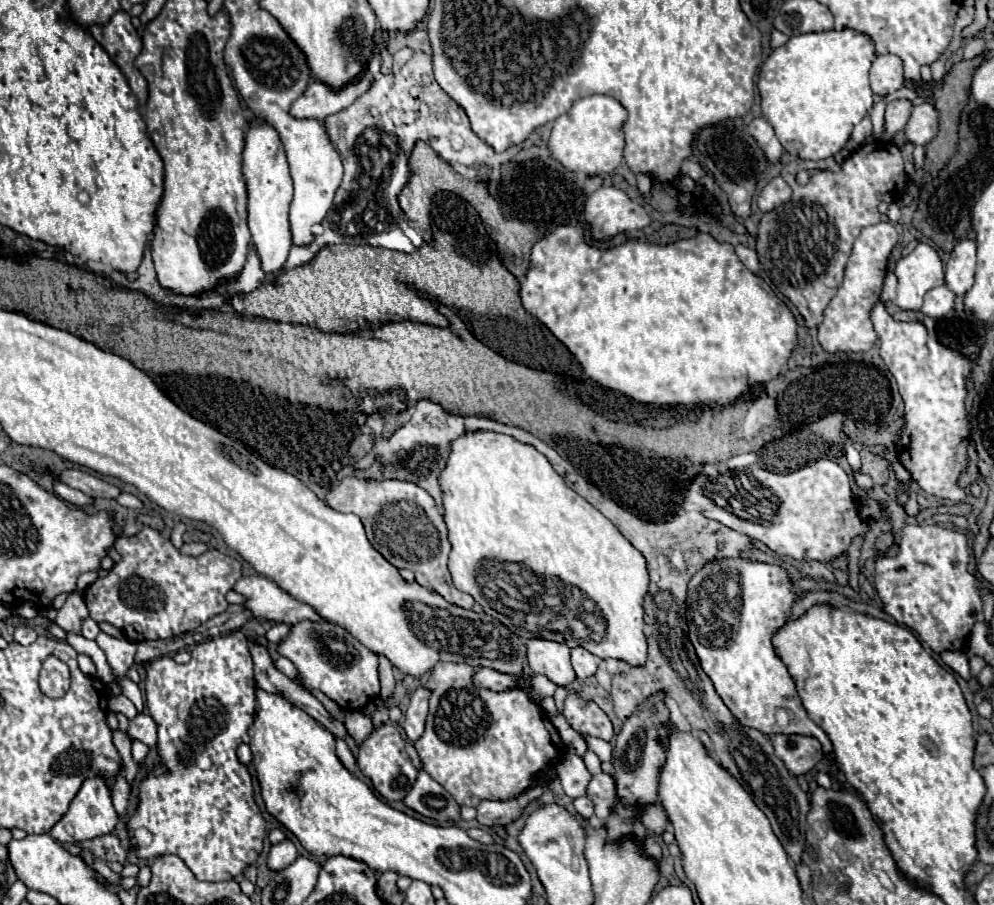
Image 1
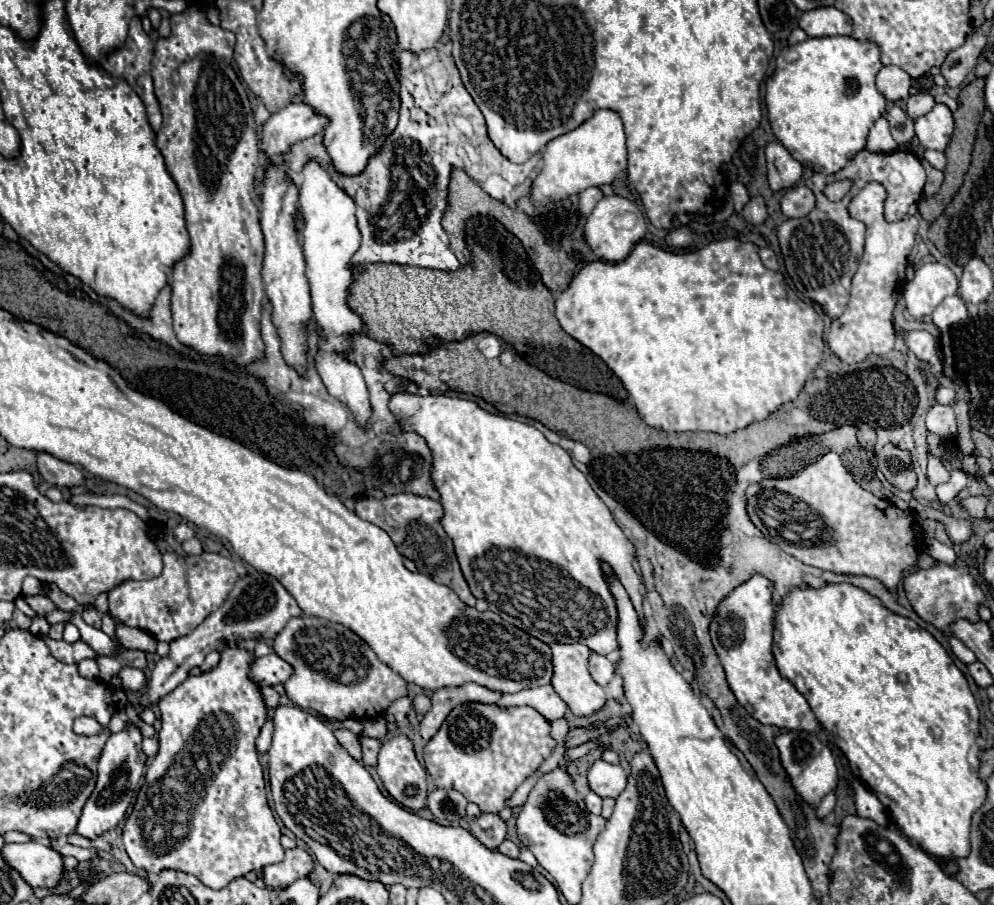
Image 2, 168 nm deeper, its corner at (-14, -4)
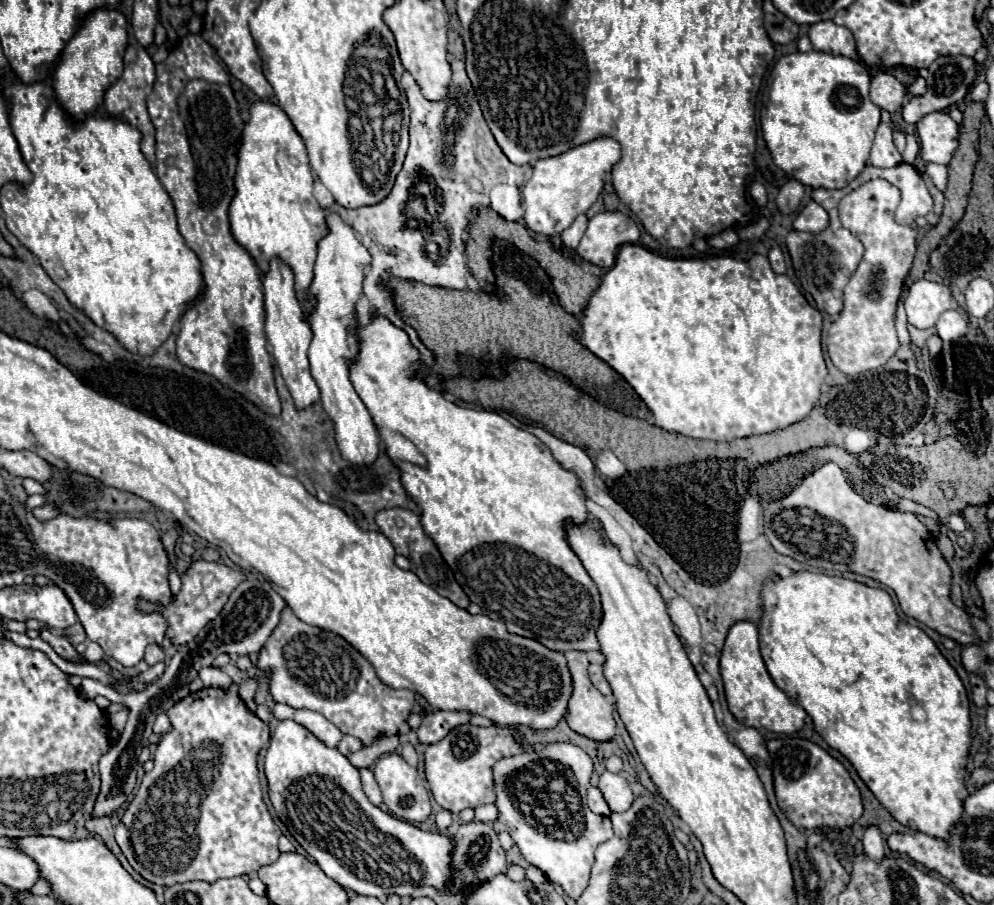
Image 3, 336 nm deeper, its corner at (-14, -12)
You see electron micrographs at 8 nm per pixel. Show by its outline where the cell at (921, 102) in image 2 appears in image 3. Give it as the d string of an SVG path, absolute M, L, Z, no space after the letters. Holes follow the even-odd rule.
M942 56L942 58L934 60L928 66L926 94L910 98L908 104L902 106L902 118L906 122L918 122L922 116L926 116L930 112L946 110L948 106L960 102L968 94L968 88L972 86L974 78L976 78L976 62L974 62L974 58L968 58L968 56Z

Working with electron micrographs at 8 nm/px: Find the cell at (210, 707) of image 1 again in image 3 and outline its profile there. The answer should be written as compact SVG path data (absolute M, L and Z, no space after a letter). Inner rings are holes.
M236 684L228 690L204 688L188 694L168 710L168 716L172 730L162 736L154 754L152 772L144 774L134 800L120 818L120 824L128 828L126 840L120 838L120 844L126 846L124 856L130 866L152 884L174 886L190 880L216 882L220 878L234 878L276 862L280 856L280 828L262 800L256 766L260 748L270 740L268 724L246 708Z

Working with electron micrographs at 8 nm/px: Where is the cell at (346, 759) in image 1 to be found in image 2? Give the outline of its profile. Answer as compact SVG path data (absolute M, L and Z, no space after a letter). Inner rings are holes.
M336 728L336 730L334 730L334 736L338 738L338 742L348 750L348 754L350 754L356 762L362 762L360 742L358 742L358 736L356 736L356 734L352 734L348 728Z

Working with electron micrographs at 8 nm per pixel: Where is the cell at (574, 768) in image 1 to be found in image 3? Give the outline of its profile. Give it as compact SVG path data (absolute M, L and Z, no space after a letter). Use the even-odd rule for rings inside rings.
M612 772L600 774L598 788L602 790L612 812L626 812L634 802L634 794L630 790L630 784L620 774L612 774Z

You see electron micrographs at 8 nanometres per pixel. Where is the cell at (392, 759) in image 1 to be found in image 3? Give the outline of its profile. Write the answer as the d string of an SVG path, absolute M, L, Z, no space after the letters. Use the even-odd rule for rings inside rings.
M386 754L374 764L374 778L382 790L384 804L388 810L406 822L426 822L432 814L430 810L430 798L426 790L426 780L418 774L416 768L412 768L400 754Z

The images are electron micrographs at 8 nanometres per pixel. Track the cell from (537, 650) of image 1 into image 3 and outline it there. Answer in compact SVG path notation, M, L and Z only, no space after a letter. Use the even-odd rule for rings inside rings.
M564 652L566 660L568 660L568 668L572 672L572 682L574 682L574 692L572 692L572 700L568 704L568 716L566 716L566 722L568 726L590 738L590 740L596 740L596 742L606 742L606 740L612 740L616 736L616 722L612 718L612 712L614 712L614 706L600 694L596 692L596 688L592 688L592 682L588 678L588 660L586 660L586 654L584 652Z

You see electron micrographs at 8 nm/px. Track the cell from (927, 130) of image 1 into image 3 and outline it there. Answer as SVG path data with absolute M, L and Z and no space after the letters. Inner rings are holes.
M932 112L916 122L924 162L948 164L958 148L958 124L946 112Z

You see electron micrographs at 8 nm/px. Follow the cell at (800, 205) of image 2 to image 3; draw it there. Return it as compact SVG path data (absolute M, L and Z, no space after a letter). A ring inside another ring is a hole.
M810 202L794 220L794 230L802 230L802 232L822 232L826 226L828 226L830 218L828 218L828 212L816 204L816 202Z

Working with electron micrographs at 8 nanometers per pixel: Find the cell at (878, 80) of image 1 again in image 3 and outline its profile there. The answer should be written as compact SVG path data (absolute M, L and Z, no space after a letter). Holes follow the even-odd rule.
M876 74L872 78L872 86L870 86L870 100L882 108L888 110L890 114L900 110L902 100L904 100L904 86L892 76L892 74Z

